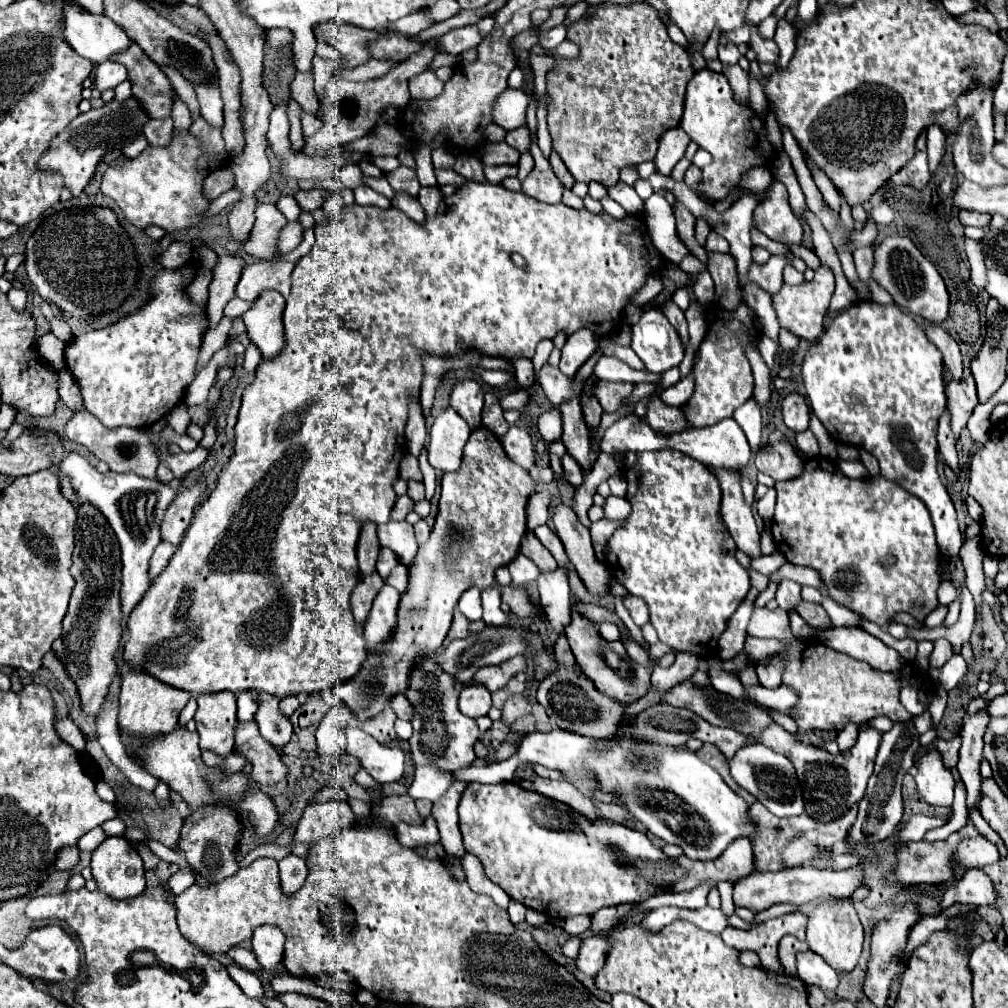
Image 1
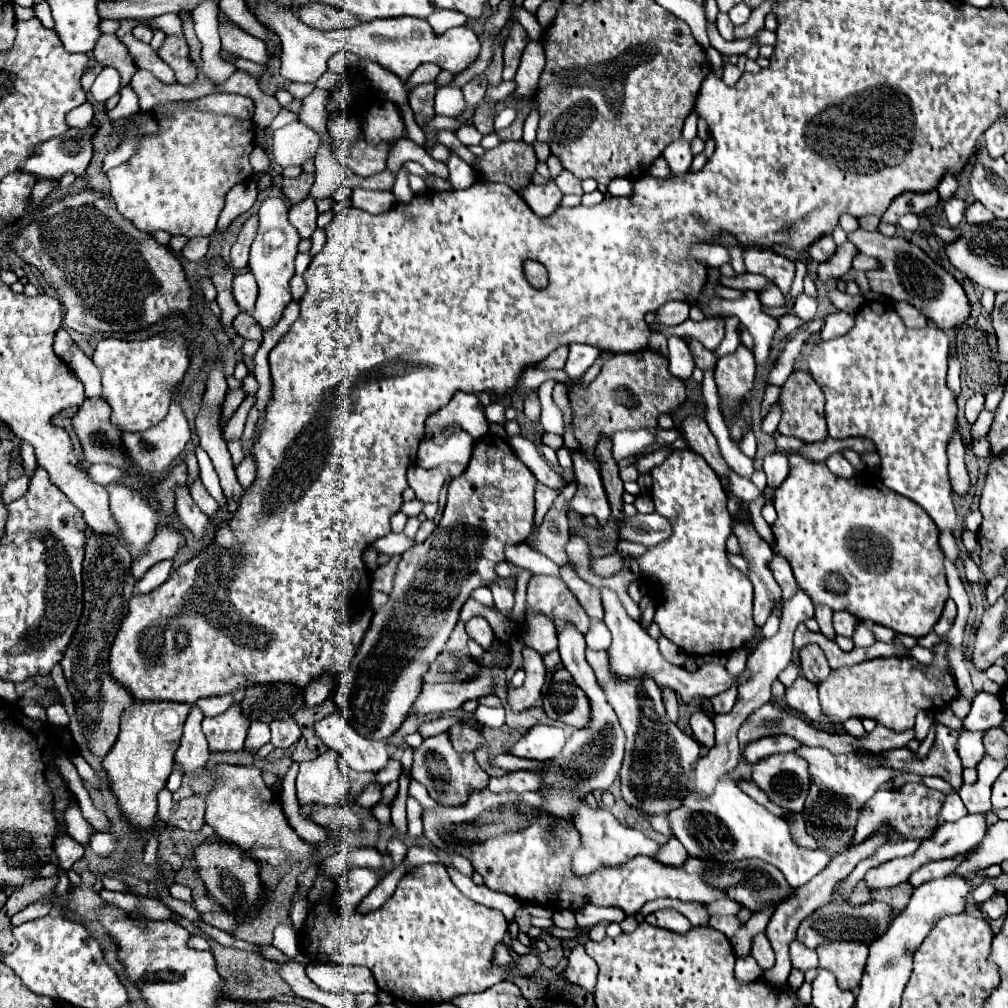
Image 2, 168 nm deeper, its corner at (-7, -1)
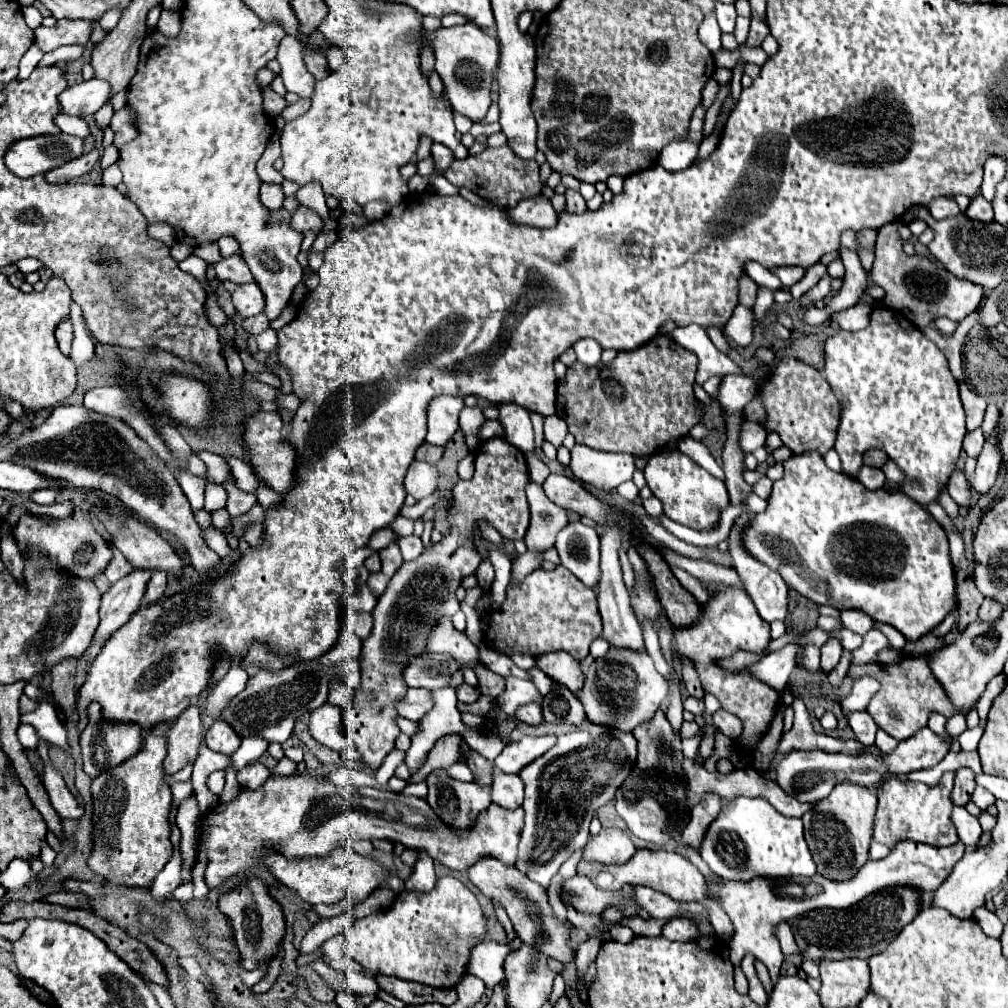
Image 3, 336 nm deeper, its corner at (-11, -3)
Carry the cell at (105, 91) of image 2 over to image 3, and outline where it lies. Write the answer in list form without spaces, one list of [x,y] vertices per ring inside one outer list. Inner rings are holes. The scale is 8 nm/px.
[[[102,79],[82,81],[78,85],[68,87],[58,97],[62,111],[68,115],[88,115],[96,113],[104,103],[110,101],[110,83]]]

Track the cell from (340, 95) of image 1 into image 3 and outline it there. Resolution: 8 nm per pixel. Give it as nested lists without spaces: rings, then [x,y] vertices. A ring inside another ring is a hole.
[[[300,205],[296,213],[292,213],[292,221],[290,225],[296,229],[296,231],[322,231],[322,219],[318,217],[316,211],[312,211],[310,207],[304,207]]]

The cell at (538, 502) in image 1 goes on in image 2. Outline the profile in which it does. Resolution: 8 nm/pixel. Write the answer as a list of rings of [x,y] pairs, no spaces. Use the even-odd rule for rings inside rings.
[[[580,451],[572,453],[572,461],[576,467],[576,495],[570,501],[570,509],[576,509],[580,515],[594,515],[600,527],[608,525],[610,519],[610,503],[604,493],[602,477],[598,467],[588,461]]]

